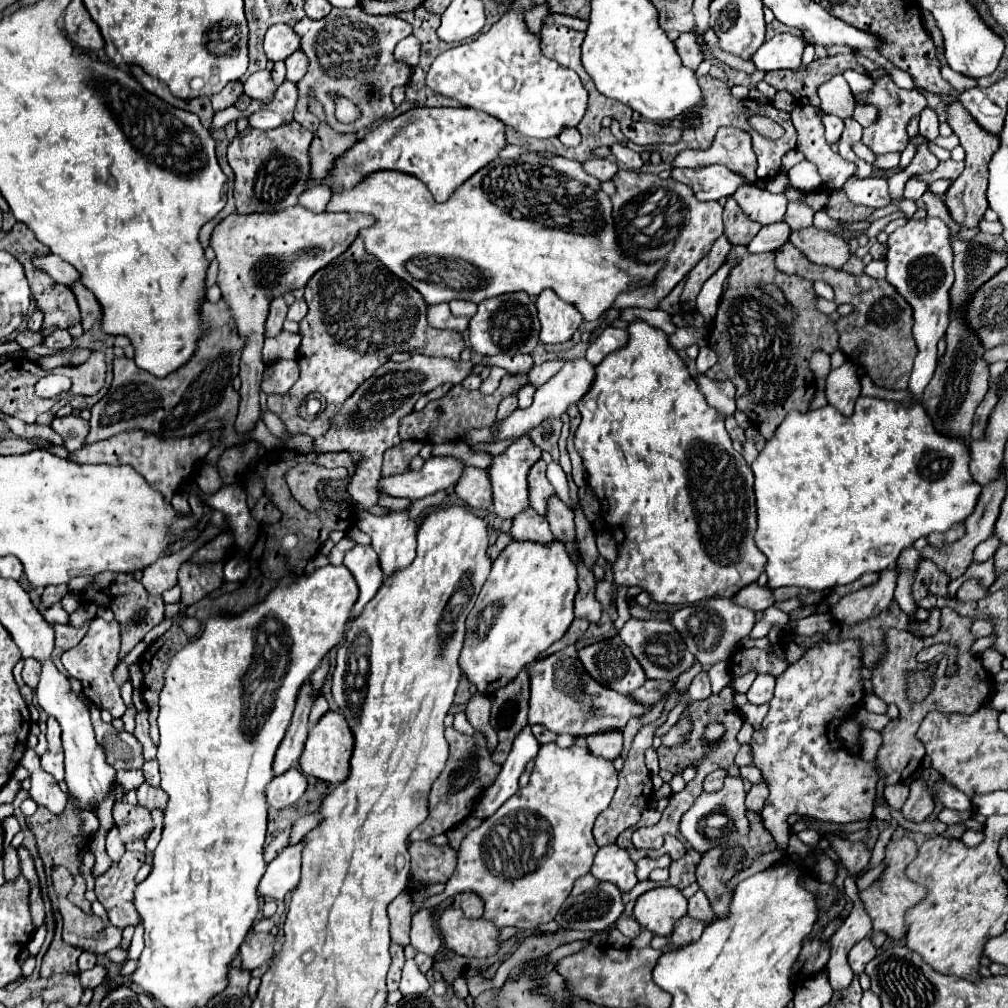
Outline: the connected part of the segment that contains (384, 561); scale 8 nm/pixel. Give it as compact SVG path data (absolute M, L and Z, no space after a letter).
M409 509L389 511L387 515L363 511L357 515L357 527L371 537L385 575L407 567L415 559L417 521L409 517Z

